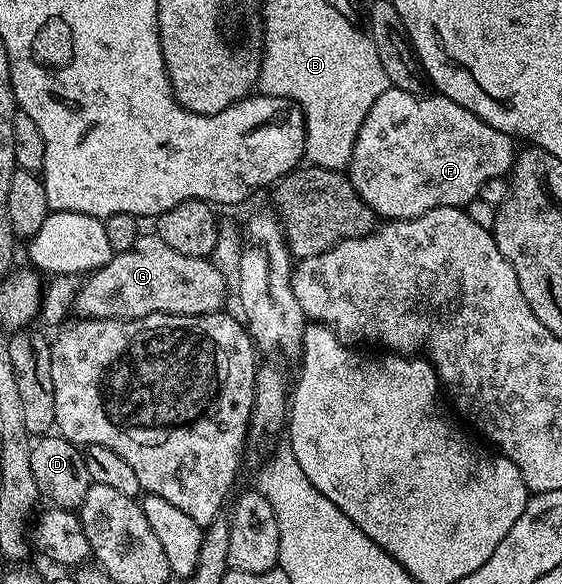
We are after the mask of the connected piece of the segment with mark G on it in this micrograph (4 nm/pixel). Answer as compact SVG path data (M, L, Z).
M151 234L137 237L135 248L116 251L105 266L90 273L79 287L73 308L88 320L136 320L154 312L200 316L224 307L227 284L228 277L210 259L181 254Z

